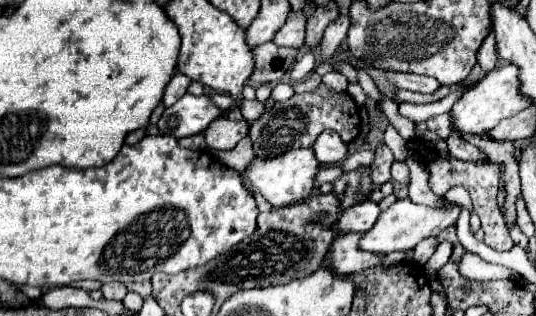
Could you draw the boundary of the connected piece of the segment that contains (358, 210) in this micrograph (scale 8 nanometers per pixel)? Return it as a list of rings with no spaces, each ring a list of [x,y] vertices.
[[[364,200],[362,204],[356,204],[352,208],[346,208],[336,224],[332,224],[332,230],[336,234],[348,234],[348,232],[366,232],[376,222],[376,216],[380,214],[380,208],[372,200]]]

